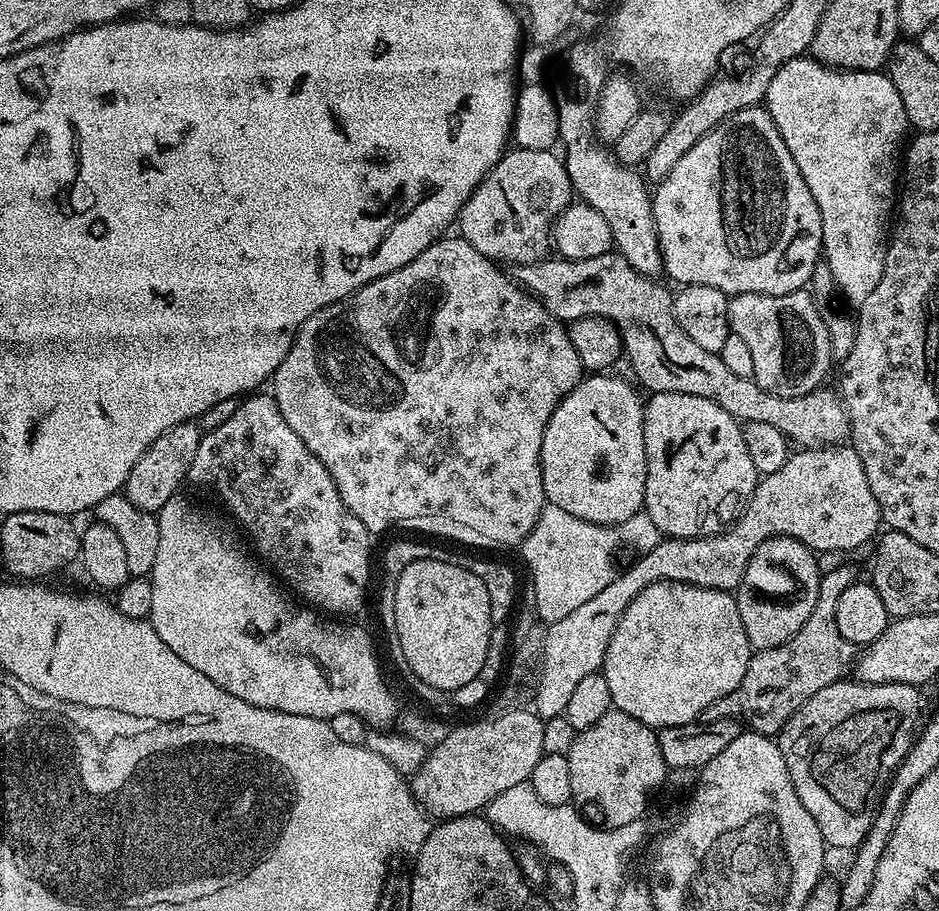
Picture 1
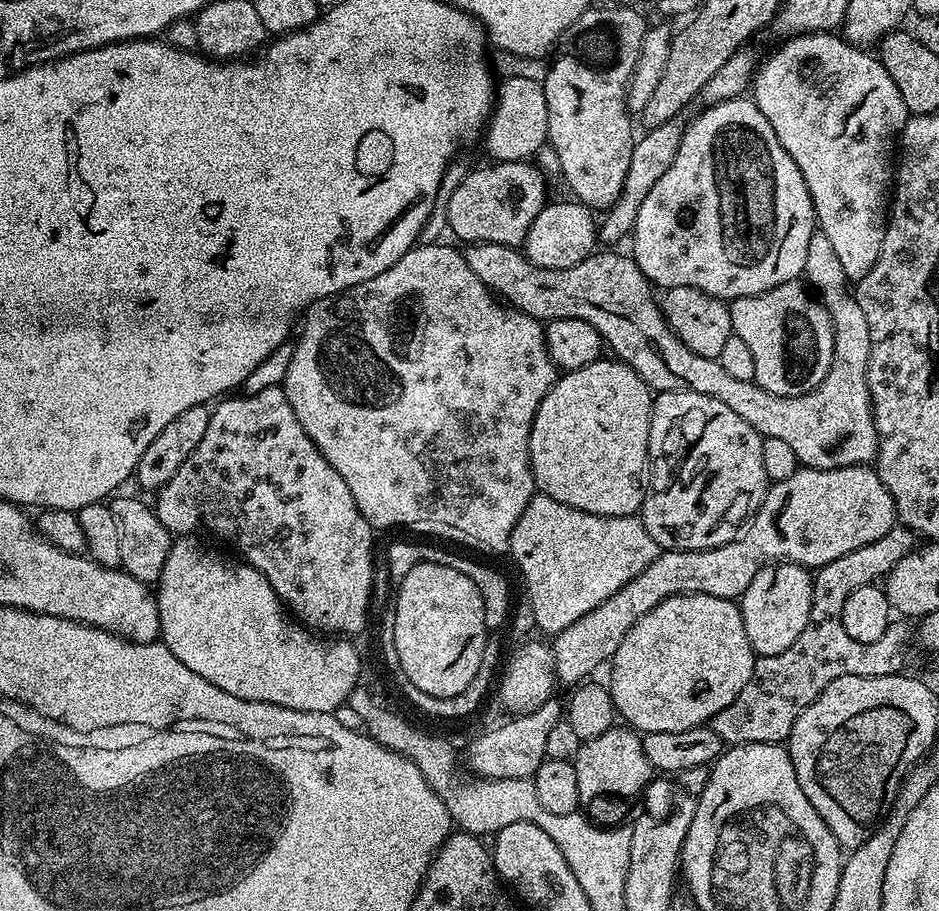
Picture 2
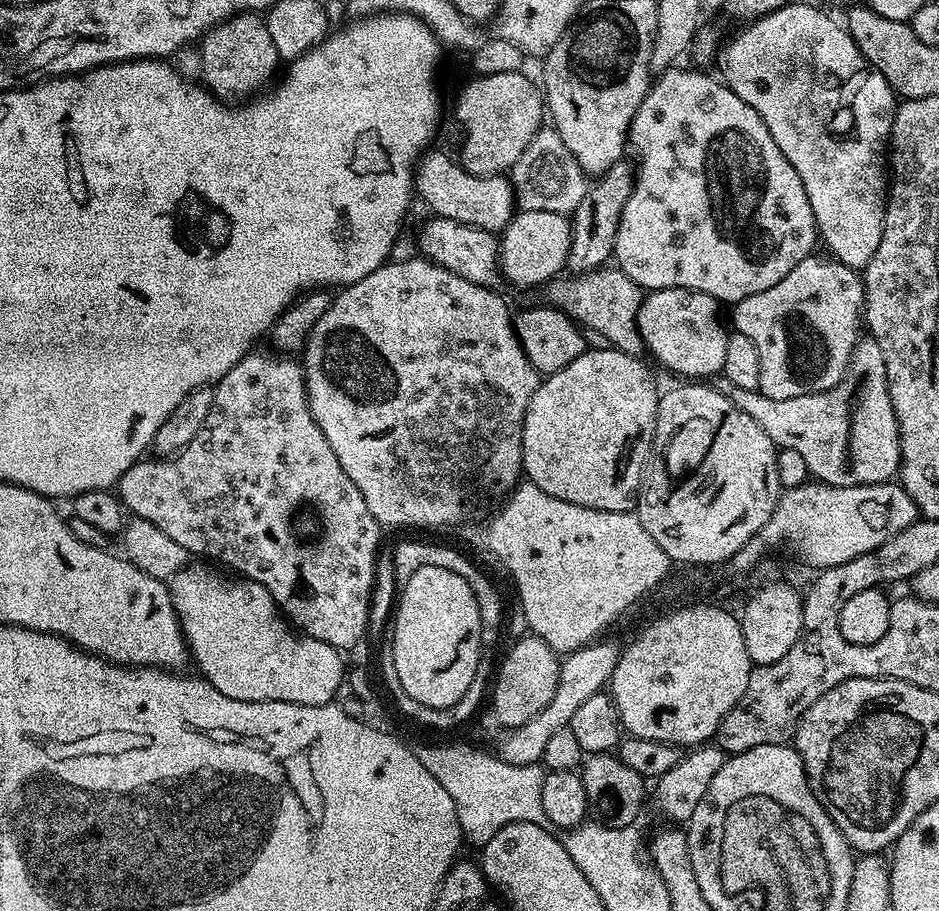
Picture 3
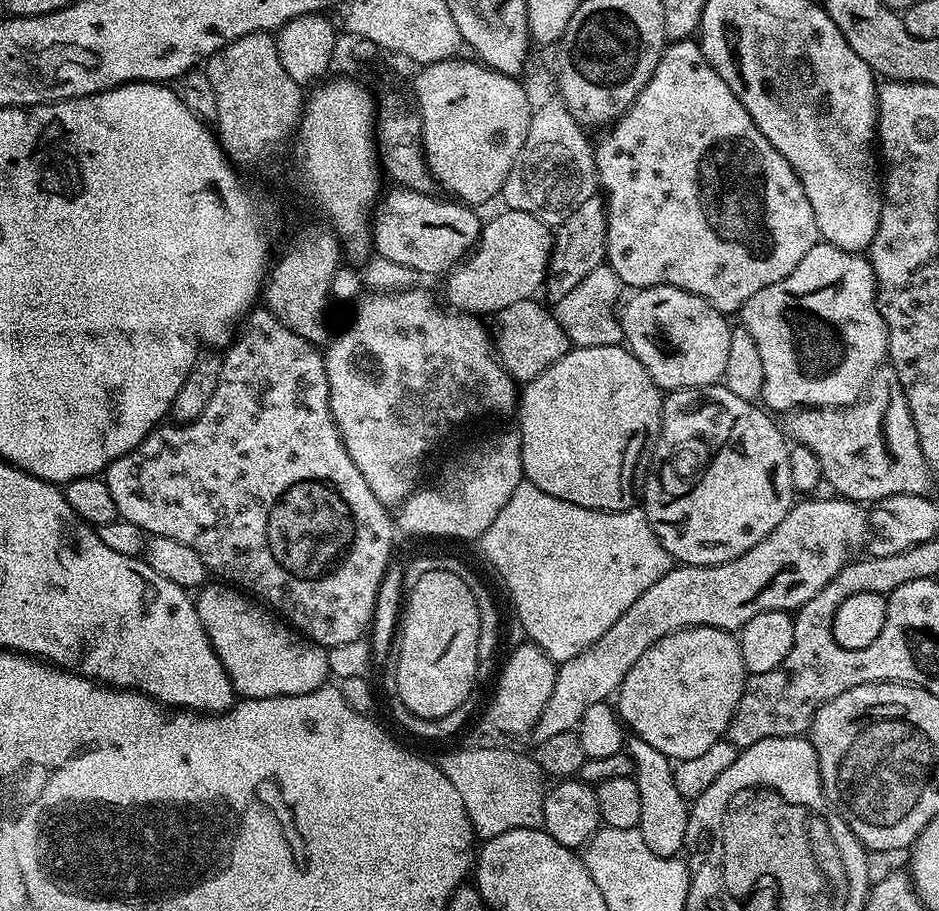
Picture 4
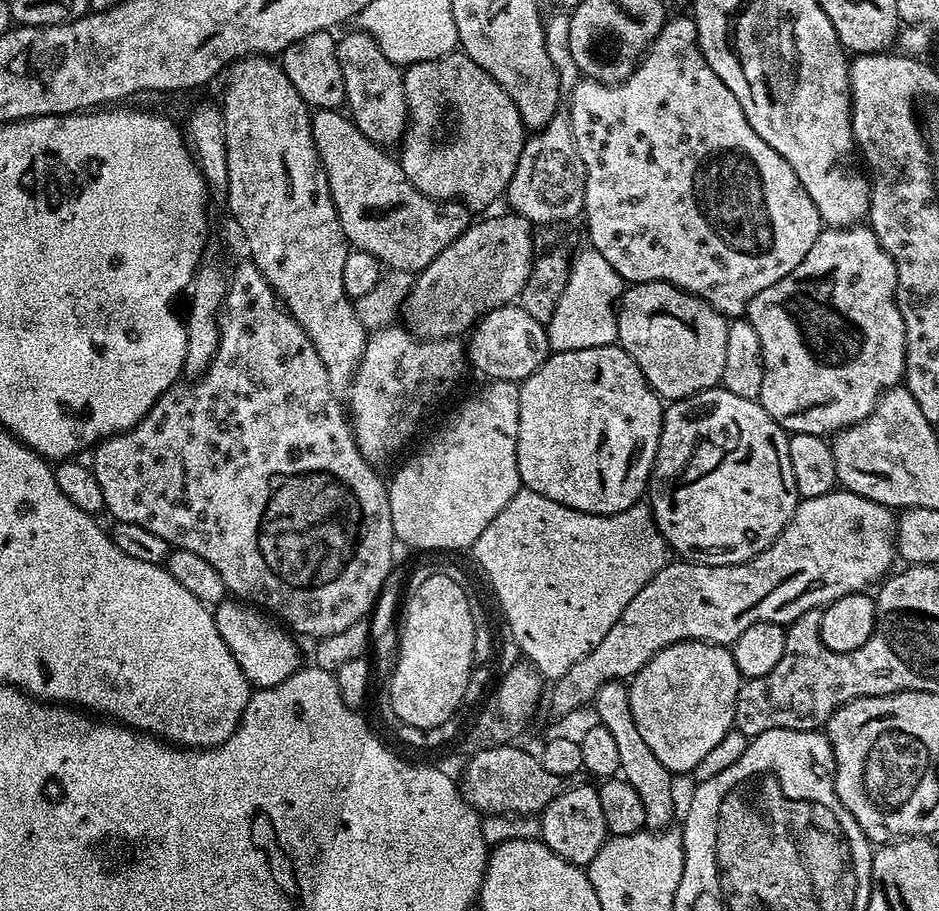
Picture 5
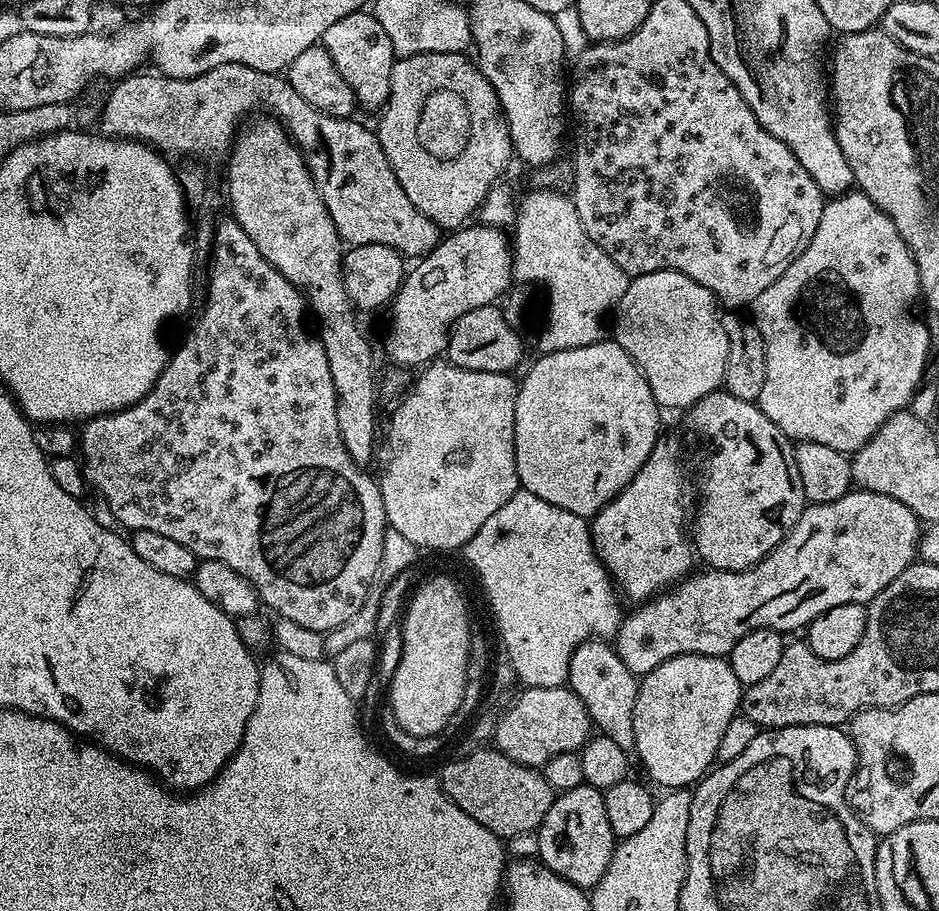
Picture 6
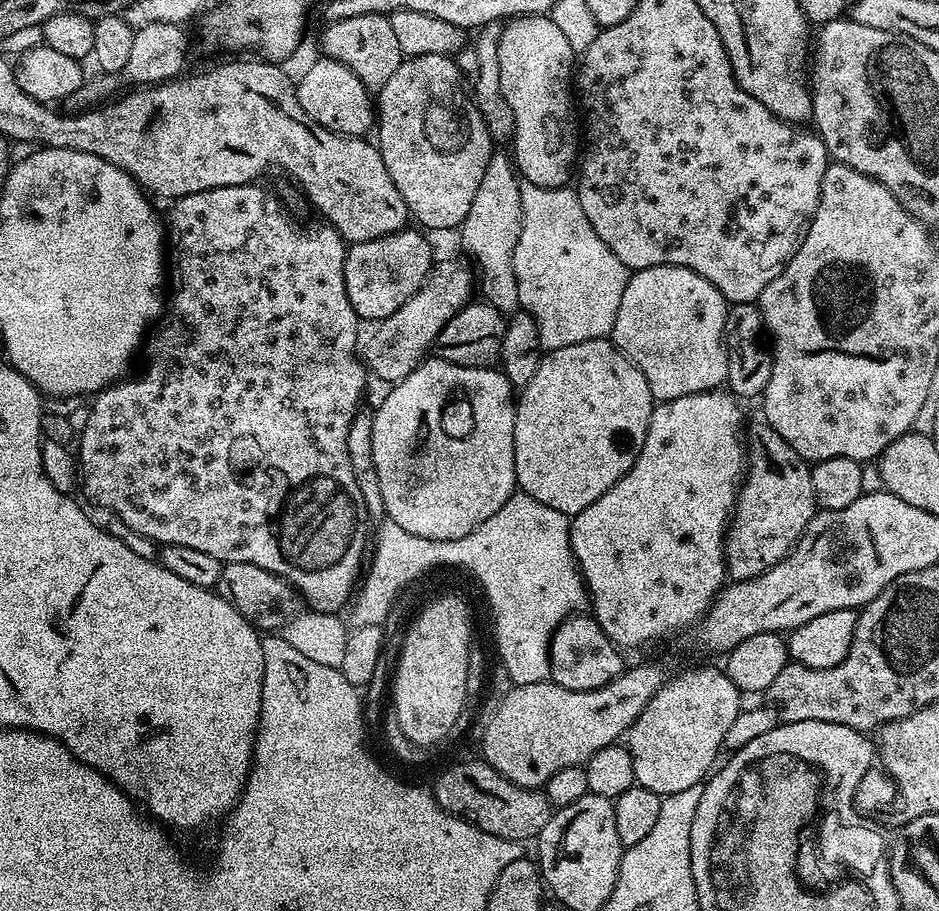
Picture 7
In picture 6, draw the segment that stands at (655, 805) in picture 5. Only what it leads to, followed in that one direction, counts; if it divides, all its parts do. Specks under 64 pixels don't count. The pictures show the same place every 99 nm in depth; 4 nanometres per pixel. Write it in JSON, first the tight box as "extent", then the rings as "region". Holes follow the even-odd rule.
{"extent":[567,638,640,753],"region":[[[593,638],[582,642],[570,658],[567,687],[586,706],[593,725],[599,735],[610,738],[631,753],[636,747],[634,742],[634,702],[638,698],[640,685],[638,677],[628,669],[626,662],[616,653],[615,647],[607,639]]]}

